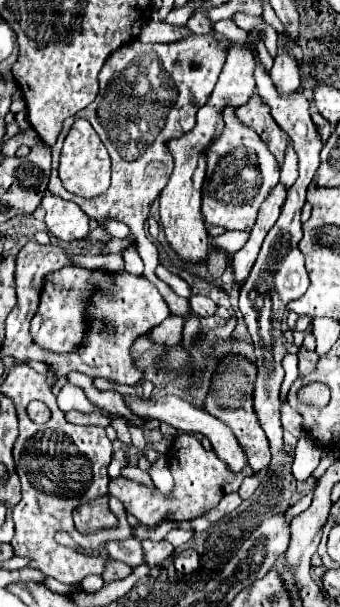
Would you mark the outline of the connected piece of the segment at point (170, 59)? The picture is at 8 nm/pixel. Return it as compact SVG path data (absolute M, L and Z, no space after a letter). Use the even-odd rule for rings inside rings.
M190 34L188 38L172 42L172 44L154 44L150 48L140 44L140 54L134 50L130 52L130 56L108 58L102 68L102 74L98 76L100 92L96 100L88 106L88 110L81 110L64 121L58 142L52 146L52 176L50 176L48 190L54 196L76 202L102 228L104 228L104 220L118 220L118 222L128 224L136 238L138 254L144 260L144 276L158 288L171 314L176 316L187 315L190 308L189 301L176 295L165 282L156 276L158 248L152 240L148 240L144 224L148 220L154 198L168 184L172 166L174 166L172 156L166 148L166 142L170 138L180 138L194 128L196 112L198 108L202 108L202 104L206 104L218 80L218 72L222 70L222 64L226 60L228 46L230 46L230 40L226 38L218 38L212 34L206 34L206 36ZM152 56L154 56L154 76L146 76L146 72L150 72L148 60ZM164 76L168 78L152 80L152 78L164 78ZM78 118L90 120L90 124L102 138L112 158L112 186L103 195L103 202L97 202L97 198L78 198L66 192L64 186L60 186L60 178L58 178L60 150L70 126Z

